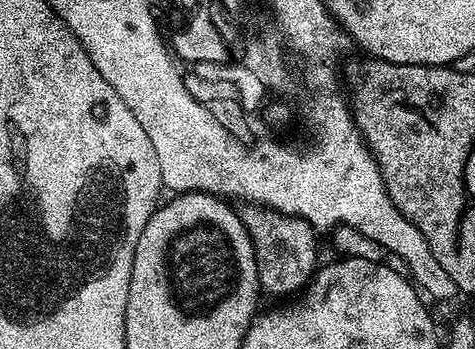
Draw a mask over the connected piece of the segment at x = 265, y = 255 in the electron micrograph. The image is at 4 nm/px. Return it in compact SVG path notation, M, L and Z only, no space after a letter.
M245 205L240 208L239 214L243 225L249 231L253 248L257 254L257 276L261 282L260 290L269 295L289 295L300 292L308 287L318 266L317 238L318 232L305 219L297 219L294 215L280 215L278 211L270 211L256 205Z

